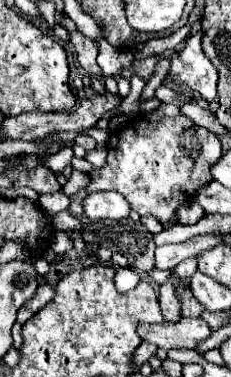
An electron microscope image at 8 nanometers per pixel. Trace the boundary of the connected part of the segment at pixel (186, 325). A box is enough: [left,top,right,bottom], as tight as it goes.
[137,317,211,351]

